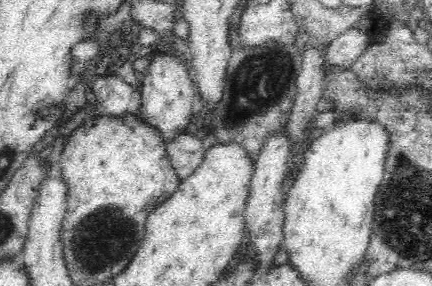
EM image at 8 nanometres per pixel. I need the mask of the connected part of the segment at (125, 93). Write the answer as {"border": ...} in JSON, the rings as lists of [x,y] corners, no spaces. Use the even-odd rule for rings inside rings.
{"border":[[[116,71],[107,77],[98,75],[92,86],[96,103],[102,107],[104,113],[119,116],[128,111],[133,88]]]}

